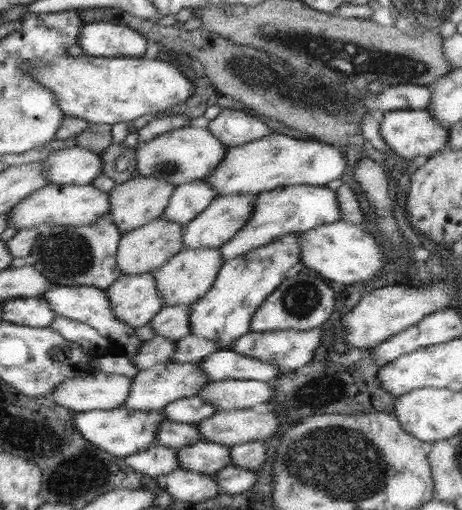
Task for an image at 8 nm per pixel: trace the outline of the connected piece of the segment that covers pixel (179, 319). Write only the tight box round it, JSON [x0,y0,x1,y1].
[148,305,190,339]

